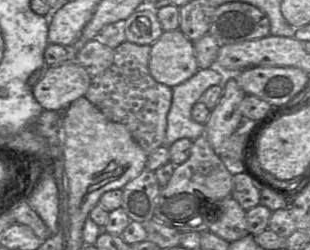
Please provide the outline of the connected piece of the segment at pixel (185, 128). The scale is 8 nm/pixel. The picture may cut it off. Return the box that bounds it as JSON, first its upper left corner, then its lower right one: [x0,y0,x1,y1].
[165,64,226,146]

